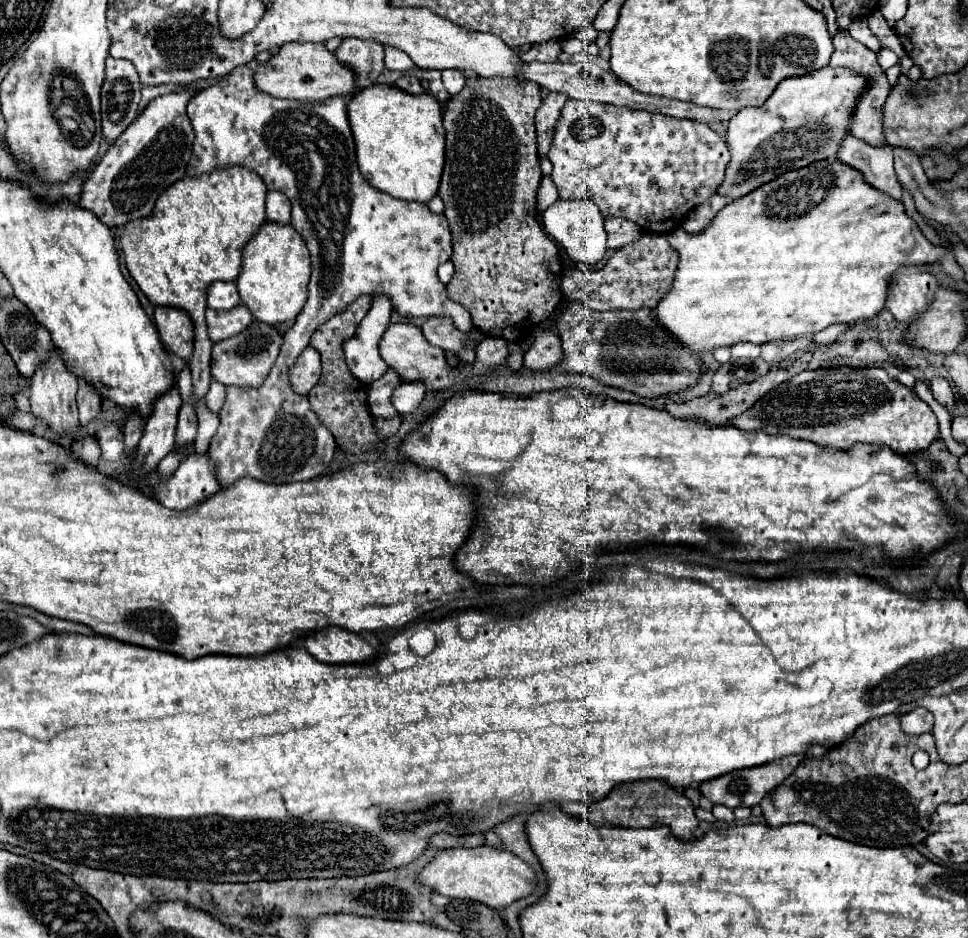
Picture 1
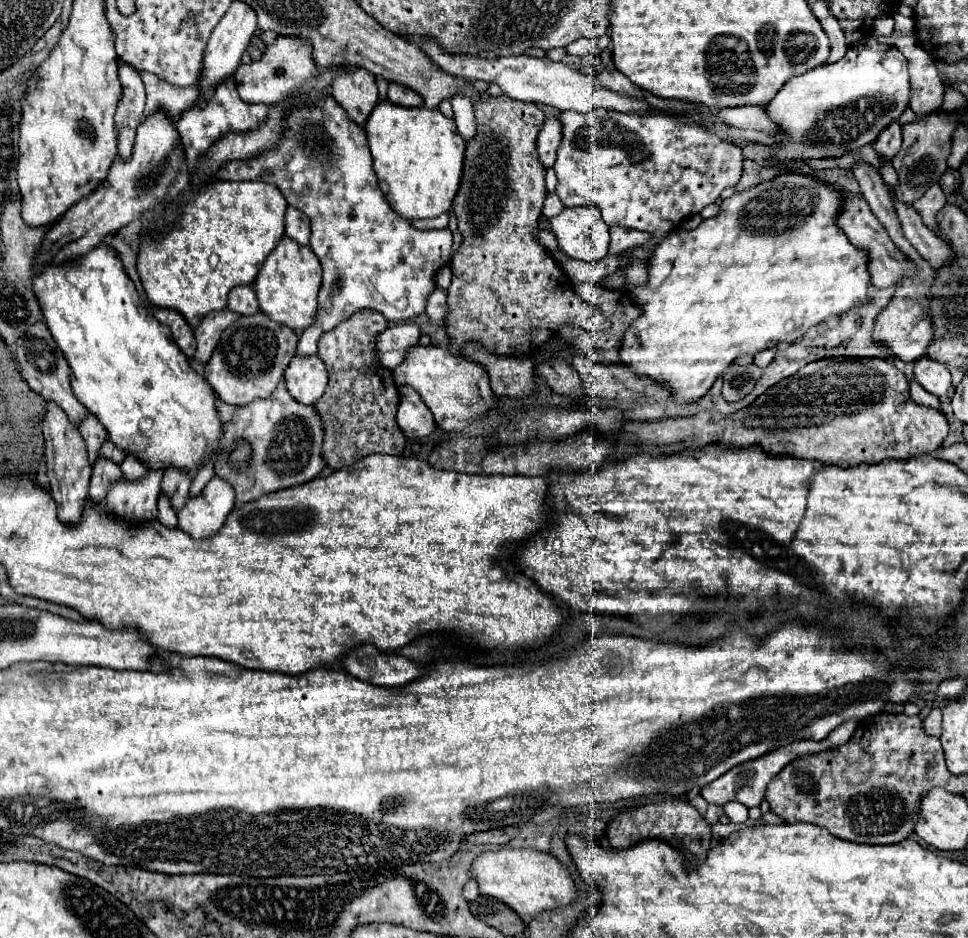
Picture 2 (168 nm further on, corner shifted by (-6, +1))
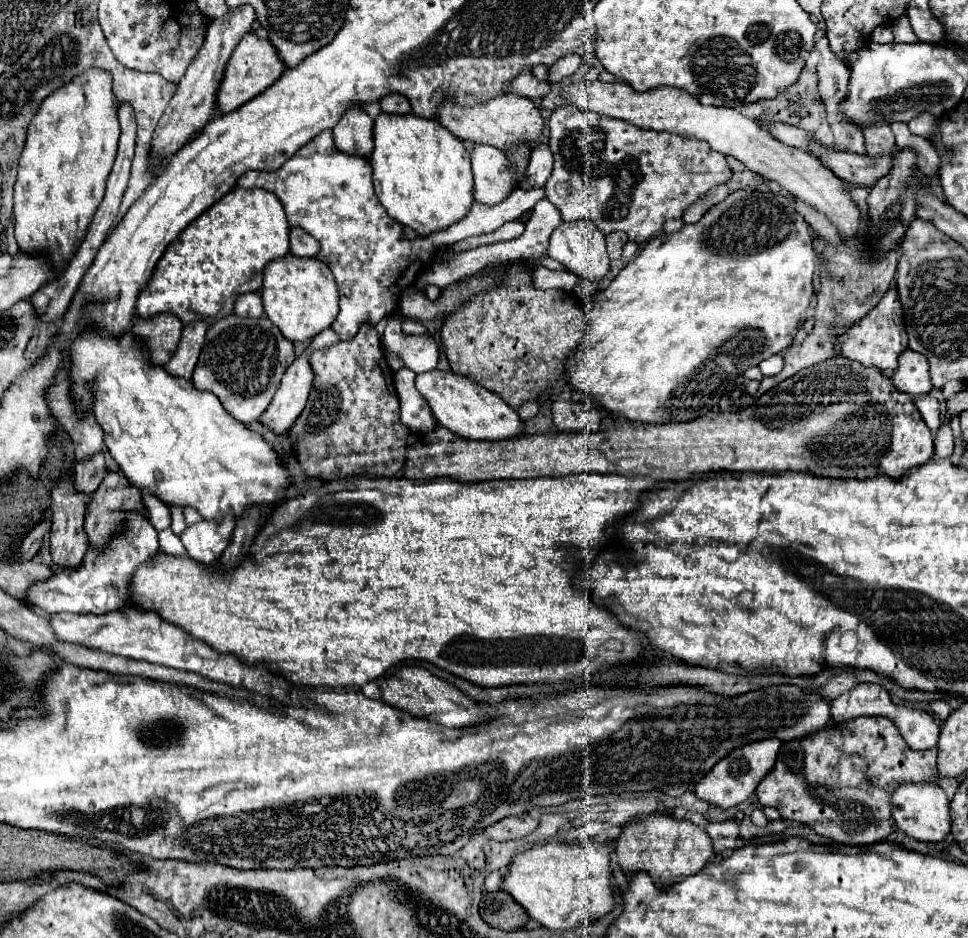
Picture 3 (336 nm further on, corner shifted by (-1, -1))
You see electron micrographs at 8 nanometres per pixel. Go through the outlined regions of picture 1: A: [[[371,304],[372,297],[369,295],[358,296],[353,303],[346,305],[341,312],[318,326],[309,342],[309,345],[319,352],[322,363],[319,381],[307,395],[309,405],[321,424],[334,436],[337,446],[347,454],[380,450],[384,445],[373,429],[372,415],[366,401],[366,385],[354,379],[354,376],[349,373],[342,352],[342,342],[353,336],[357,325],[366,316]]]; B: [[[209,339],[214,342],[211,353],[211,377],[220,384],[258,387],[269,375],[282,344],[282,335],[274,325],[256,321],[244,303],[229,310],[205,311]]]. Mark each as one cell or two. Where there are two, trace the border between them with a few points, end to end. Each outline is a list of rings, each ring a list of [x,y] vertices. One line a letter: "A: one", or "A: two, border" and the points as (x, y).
A: one
B: two, border (255, 321), (242, 331), (224, 339), (218, 339), (214, 343)

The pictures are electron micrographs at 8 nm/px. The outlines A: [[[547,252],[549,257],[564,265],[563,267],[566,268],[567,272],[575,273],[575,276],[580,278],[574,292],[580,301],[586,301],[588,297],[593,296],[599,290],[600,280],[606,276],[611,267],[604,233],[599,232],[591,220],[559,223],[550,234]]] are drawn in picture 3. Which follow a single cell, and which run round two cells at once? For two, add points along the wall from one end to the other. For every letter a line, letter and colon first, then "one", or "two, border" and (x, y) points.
A: one

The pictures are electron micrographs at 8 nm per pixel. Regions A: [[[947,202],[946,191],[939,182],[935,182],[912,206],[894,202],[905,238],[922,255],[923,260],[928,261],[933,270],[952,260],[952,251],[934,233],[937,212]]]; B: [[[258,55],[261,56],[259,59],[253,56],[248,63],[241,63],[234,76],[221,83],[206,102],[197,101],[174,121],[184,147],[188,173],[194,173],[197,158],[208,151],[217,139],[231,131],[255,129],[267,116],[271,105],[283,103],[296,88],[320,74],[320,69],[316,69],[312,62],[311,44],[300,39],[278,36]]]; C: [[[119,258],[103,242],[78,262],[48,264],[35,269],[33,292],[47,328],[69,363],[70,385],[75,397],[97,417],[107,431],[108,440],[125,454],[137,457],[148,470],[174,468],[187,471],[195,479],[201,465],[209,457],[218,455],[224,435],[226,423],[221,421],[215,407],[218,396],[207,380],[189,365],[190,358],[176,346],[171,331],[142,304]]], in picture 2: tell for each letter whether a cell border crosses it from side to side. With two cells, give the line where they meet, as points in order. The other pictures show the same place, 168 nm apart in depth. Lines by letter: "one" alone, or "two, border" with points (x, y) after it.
A: two, border (912, 206), (922, 222), (927, 227), (933, 229)
B: two, border (234, 76), (233, 82), (236, 93), (245, 102), (263, 103), (269, 106)
C: one

